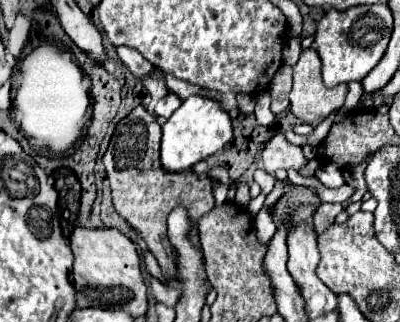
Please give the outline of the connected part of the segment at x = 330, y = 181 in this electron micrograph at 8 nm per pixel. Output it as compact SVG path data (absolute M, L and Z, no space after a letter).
M335 163L321 165L321 167L315 171L315 177L317 177L325 187L341 187L341 185L345 185L345 181L343 181L343 177L341 177L341 169L339 169L339 165L335 165Z

